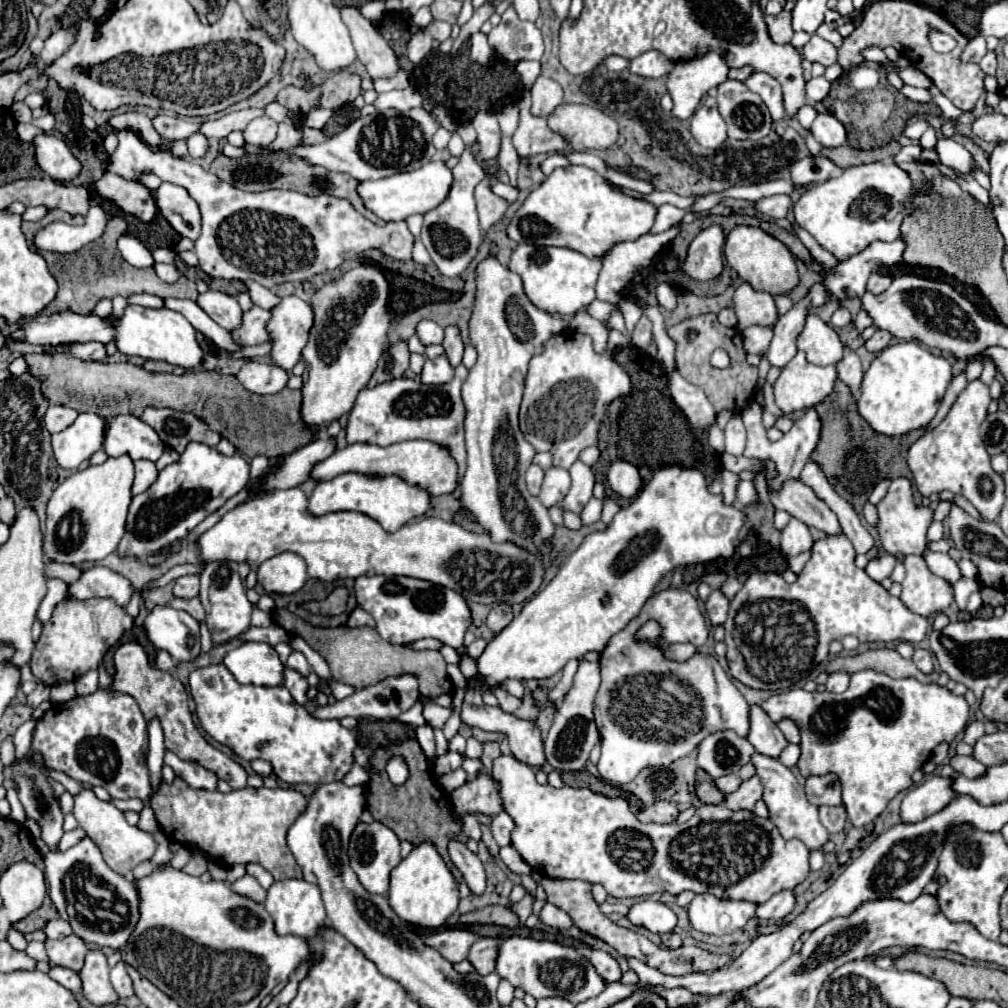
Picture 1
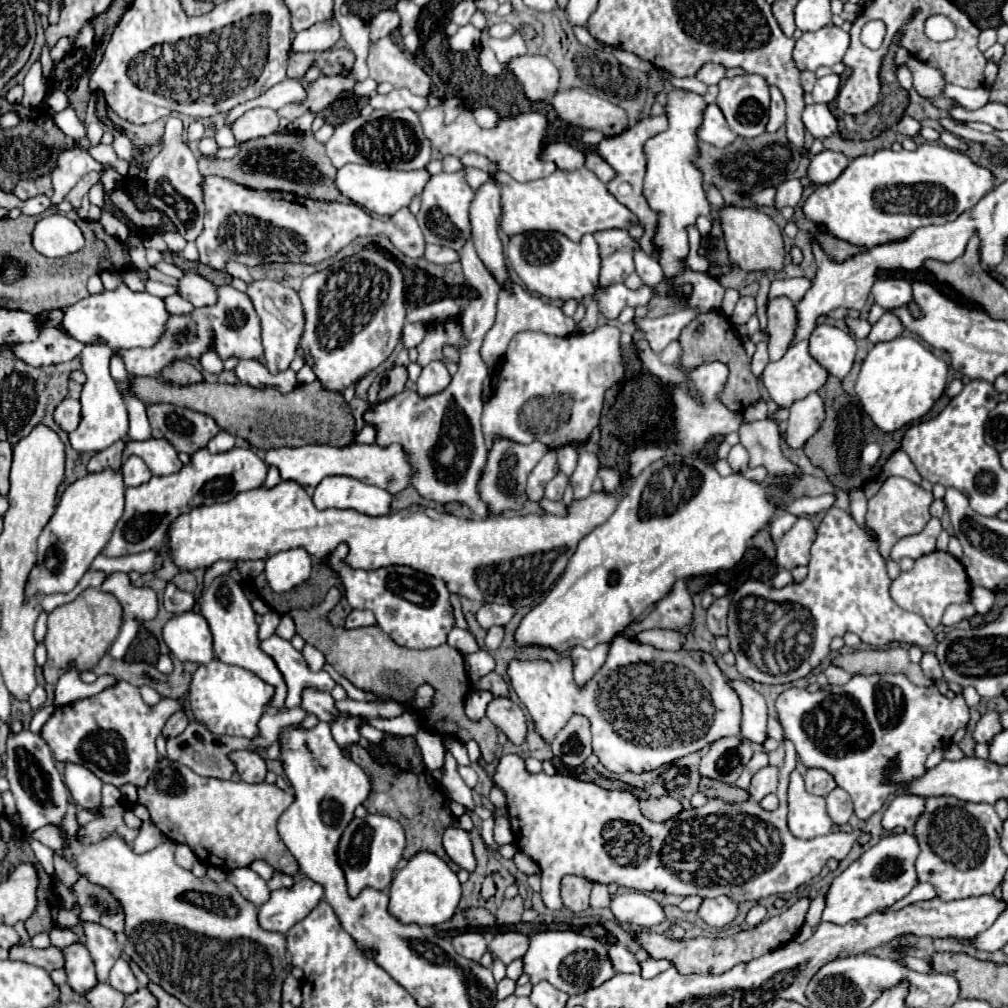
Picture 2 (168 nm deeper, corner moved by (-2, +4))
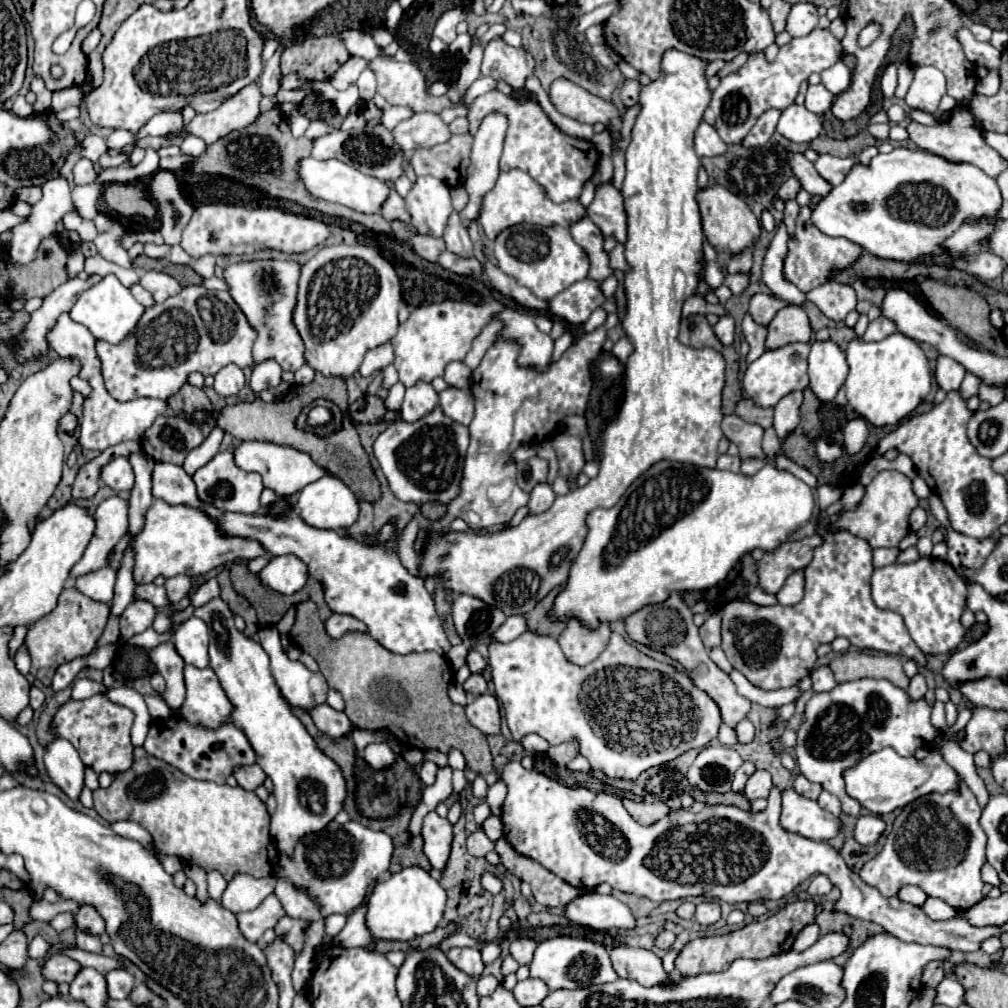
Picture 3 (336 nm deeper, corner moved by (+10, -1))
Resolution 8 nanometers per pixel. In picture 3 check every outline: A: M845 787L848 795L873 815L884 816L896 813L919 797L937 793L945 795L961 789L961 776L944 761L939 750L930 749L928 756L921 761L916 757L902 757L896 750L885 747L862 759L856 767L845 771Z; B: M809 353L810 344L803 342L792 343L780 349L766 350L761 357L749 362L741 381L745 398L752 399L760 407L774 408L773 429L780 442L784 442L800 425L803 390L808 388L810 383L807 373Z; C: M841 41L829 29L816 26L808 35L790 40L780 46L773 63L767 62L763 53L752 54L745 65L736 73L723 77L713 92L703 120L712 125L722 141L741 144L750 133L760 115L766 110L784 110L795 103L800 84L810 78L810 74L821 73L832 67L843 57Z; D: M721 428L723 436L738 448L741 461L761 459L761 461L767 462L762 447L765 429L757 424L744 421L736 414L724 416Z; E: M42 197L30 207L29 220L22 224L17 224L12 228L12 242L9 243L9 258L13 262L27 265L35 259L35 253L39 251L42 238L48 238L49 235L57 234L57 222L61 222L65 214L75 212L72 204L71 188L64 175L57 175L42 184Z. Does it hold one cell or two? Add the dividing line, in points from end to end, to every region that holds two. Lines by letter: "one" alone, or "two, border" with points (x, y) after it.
A: one
B: two, border (802, 391), (792, 390), (788, 392), (774, 408)
C: one
D: one
E: one

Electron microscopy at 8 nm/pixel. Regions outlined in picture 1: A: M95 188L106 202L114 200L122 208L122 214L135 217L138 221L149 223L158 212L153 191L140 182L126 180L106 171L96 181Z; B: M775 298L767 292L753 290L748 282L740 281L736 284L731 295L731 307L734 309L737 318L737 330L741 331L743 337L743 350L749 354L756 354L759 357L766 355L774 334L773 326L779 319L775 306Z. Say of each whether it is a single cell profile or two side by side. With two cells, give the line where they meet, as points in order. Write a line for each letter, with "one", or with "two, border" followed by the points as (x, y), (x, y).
A: one
B: two, border (772, 327), (770, 325), (752, 324), (741, 331)

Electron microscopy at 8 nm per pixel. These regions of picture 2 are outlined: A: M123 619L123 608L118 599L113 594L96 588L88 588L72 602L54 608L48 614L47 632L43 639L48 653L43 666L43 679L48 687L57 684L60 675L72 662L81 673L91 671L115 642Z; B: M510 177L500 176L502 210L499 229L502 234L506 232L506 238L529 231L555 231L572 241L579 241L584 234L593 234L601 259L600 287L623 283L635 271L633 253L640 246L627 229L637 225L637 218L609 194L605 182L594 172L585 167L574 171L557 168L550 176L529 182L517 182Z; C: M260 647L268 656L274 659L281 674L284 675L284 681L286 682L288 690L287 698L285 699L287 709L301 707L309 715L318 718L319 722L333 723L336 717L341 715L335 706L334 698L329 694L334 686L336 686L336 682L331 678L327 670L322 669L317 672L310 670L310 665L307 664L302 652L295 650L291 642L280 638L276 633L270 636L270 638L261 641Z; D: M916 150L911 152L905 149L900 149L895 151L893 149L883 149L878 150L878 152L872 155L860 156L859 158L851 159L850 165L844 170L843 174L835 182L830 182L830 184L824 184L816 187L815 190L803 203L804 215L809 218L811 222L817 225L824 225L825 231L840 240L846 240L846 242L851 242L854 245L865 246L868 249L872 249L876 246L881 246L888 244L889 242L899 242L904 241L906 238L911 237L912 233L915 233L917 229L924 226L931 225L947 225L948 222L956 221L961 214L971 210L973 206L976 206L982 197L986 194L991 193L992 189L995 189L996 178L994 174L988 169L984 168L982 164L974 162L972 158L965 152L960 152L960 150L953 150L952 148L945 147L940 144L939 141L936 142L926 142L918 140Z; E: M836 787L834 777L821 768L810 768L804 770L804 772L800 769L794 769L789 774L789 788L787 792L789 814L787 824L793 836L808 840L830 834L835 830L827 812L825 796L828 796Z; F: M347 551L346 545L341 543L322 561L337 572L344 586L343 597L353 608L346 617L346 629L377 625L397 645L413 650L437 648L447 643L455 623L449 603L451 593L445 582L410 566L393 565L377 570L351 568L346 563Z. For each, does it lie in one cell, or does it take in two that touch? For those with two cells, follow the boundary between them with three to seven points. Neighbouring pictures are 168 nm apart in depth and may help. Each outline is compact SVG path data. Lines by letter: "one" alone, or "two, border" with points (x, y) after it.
A: one
B: two, border (626, 229), (610, 227), (592, 233)
C: two, border (329, 692), (307, 688), (302, 693), (301, 706)
D: one
E: two, border (803, 772), (802, 777), (805, 789), (809, 793), (824, 797)
F: two, border (353, 609), (368, 609), (373, 614), (377, 624)

